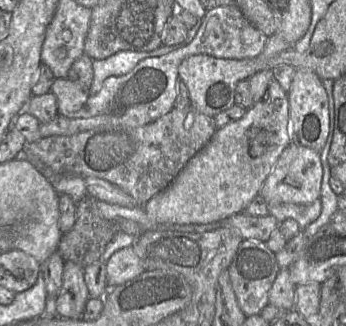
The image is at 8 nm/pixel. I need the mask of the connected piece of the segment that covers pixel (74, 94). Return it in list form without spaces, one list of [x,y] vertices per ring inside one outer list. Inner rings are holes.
[[[68,77],[55,79],[51,91],[57,98],[58,114],[73,115],[83,108],[89,96],[90,89],[83,88]]]

